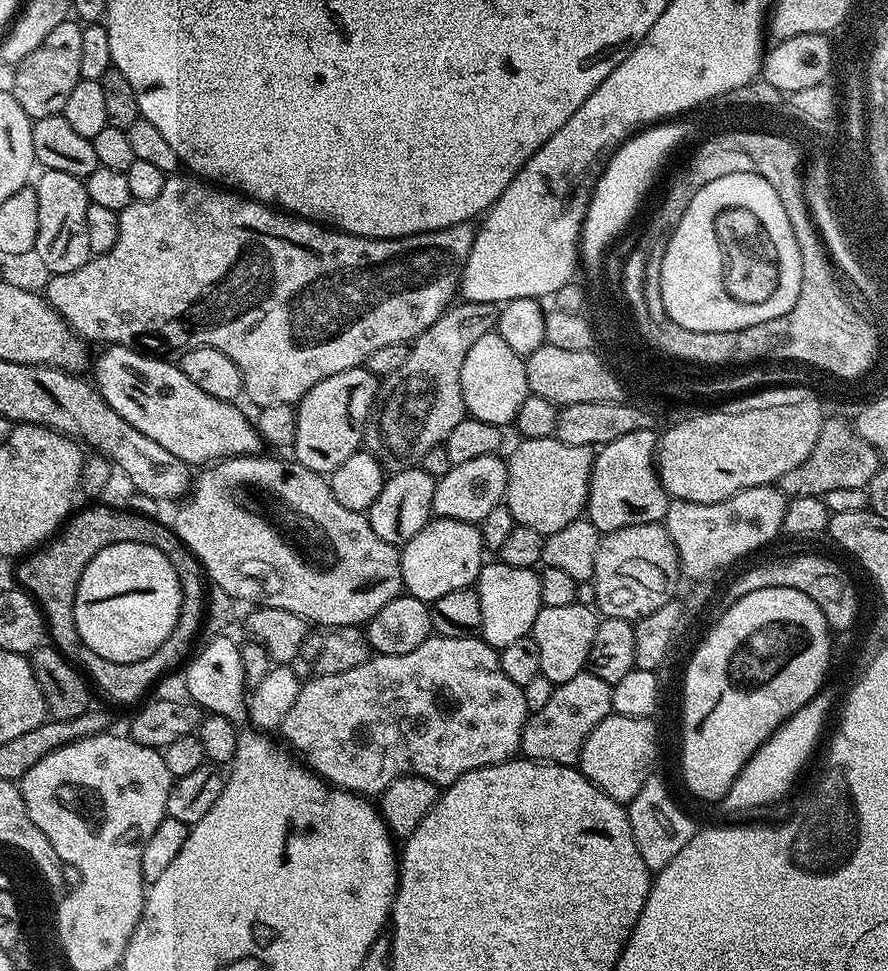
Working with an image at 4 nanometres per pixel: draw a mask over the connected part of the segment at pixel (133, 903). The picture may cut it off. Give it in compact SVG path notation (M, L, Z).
M105 730L98 736L87 736L81 740L75 740L72 744L54 749L38 762L34 762L34 766L30 766L30 770L26 770L26 774L18 783L22 802L26 802L26 814L30 814L30 822L34 822L34 826L38 826L38 830L42 830L42 834L46 834L46 838L50 838L50 846L54 846L54 850L60 855L63 863L78 866L78 870L82 874L81 882L84 883L84 888L80 888L80 892L88 892L88 896L100 896L100 904L108 904L108 908L112 908L112 912L108 912L108 944L112 944L112 932L116 932L116 924L120 924L120 936L124 936L124 940L128 944L144 909L146 885L142 878L142 850L146 850L146 842L150 842L150 834L154 834L154 830L158 830L158 826L164 821L166 798L170 794L174 778L170 774L170 770L166 770L164 757L157 749L142 746L127 735L111 736L110 733L111 731Z

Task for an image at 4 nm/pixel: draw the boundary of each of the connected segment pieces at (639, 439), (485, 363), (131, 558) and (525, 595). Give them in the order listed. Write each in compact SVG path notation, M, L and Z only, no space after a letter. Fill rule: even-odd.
M652 428L634 430L634 434L625 434L623 438L614 438L614 442L603 445L595 453L592 461L592 477L588 491L586 518L601 534L622 530L635 524L659 524L668 514L670 497L660 484L660 475L656 472L656 446L658 436Z
M493 330L482 334L470 350L466 350L466 362L462 362L462 402L471 419L508 426L515 421L522 402L530 395L526 382L525 357L510 350L506 338Z
M118 542L114 546L106 546L82 570L82 578L78 582L78 590L74 598L74 622L78 626L78 634L98 658L106 658L110 662L138 662L142 658L150 658L154 650L170 638L176 629L178 614L182 606L182 590L178 582L178 574L162 554L160 548L146 546L138 542Z
M499 562L485 563L480 570L480 577L474 585L478 594L478 602L482 604L482 626L479 635L490 647L497 650L510 646L518 638L529 635L534 626L534 618L538 618L541 610L540 603L540 572L531 568L519 568L518 566L506 566Z

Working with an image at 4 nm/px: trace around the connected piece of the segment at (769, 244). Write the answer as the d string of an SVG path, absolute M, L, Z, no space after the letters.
M756 172L726 174L702 186L686 206L681 220L667 239L664 257L660 260L660 304L671 323L688 331L736 331L758 322L769 322L772 318L786 314L798 298L802 283L802 255L798 254L798 242L794 239L794 230L790 230L790 218L786 218L786 210L783 209L778 194L774 194L774 186L770 186L770 182L766 182L766 178Z

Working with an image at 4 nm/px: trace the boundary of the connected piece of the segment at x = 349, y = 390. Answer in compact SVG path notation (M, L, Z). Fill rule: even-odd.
M364 366L342 370L312 387L295 405L298 422L294 445L296 463L321 474L330 474L342 466L342 462L361 447L377 391L377 376Z

